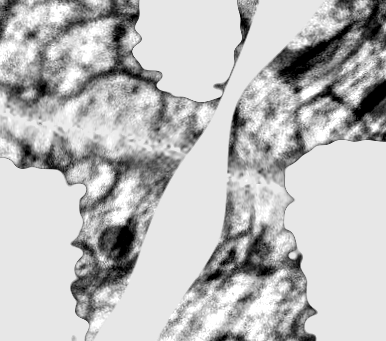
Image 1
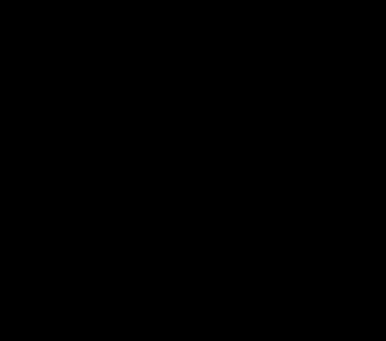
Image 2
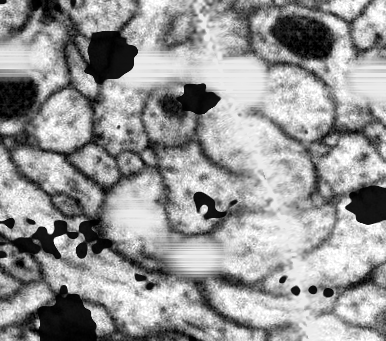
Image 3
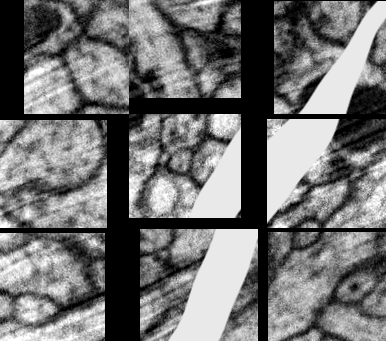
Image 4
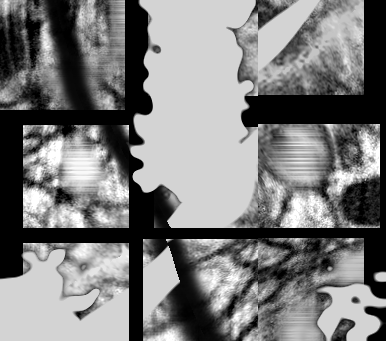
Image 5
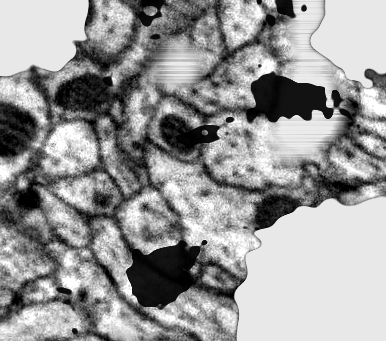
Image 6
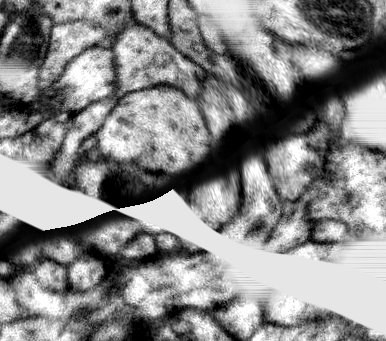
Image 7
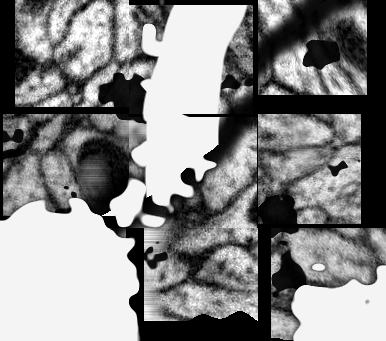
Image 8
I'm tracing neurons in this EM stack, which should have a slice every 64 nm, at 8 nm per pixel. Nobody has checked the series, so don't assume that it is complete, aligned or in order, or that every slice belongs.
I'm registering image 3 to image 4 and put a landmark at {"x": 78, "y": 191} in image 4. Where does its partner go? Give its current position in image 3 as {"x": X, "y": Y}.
{"x": 223, "y": 169}

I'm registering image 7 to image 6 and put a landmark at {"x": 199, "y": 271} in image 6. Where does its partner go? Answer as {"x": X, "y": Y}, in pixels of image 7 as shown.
{"x": 163, "y": 243}

